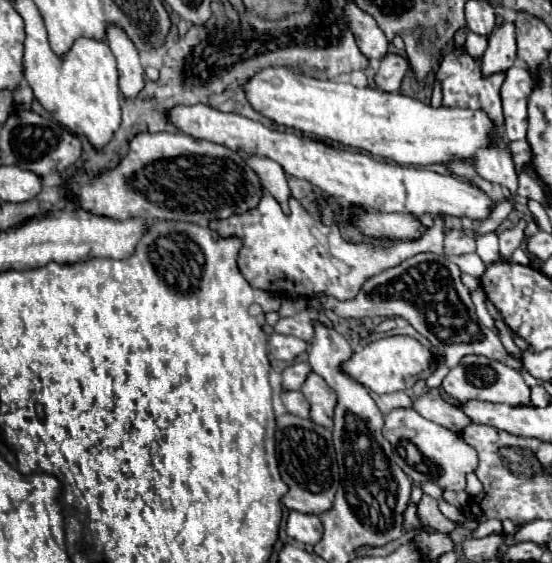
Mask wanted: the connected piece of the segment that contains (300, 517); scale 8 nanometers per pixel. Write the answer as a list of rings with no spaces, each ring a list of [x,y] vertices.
[[[291,512],[287,518],[287,534],[301,544],[317,544],[323,536],[323,524],[319,516]]]

